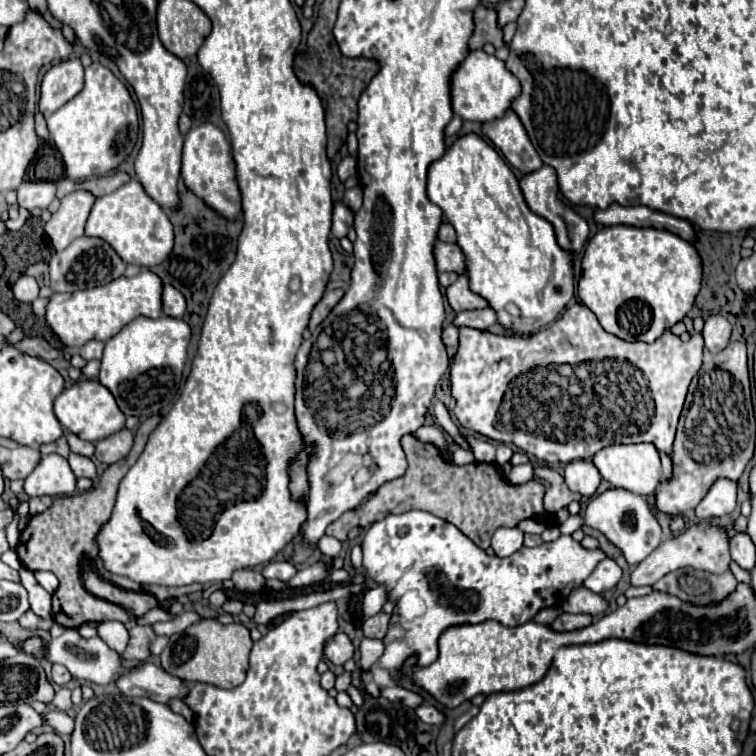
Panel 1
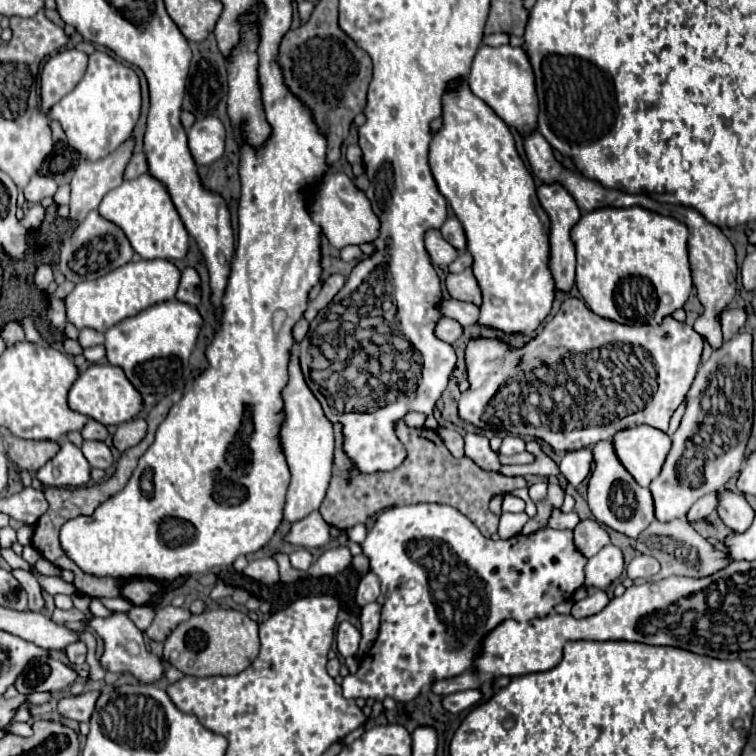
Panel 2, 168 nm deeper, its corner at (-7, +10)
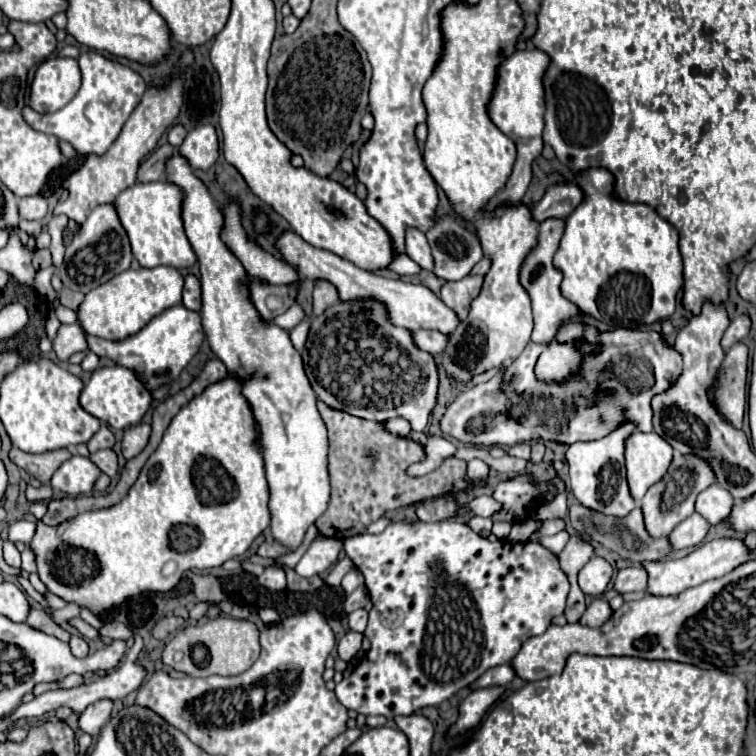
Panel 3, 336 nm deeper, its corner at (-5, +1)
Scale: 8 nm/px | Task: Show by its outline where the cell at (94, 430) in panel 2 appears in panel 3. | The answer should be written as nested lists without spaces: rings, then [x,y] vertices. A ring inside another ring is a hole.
[[[102,423],[100,431],[98,431],[90,441],[88,441],[88,449],[90,449],[90,453],[96,453],[96,451],[100,451],[100,449],[114,447],[114,443],[116,443],[114,433],[108,429],[108,425],[104,425],[104,423]]]

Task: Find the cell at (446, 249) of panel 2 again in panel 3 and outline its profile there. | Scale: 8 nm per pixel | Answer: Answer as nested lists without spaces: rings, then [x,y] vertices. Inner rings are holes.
[[[414,227],[406,229],[406,255],[416,261],[422,269],[432,271],[432,255],[428,249],[426,235]]]

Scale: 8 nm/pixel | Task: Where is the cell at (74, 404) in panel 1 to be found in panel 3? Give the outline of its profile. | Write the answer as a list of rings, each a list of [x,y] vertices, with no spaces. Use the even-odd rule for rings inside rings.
[[[122,365],[114,367],[102,367],[96,369],[88,381],[88,385],[82,389],[80,405],[98,417],[102,423],[110,425],[112,429],[126,429],[132,425],[138,425],[144,417],[144,413],[152,405],[152,393],[146,389],[146,385],[140,381],[140,377]]]

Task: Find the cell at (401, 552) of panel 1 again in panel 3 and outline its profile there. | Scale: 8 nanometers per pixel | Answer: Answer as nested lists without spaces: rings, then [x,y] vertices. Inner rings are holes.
[[[444,519],[444,521],[436,521],[436,523],[412,523],[412,521],[396,521],[392,525],[388,525],[382,533],[378,535],[354,535],[344,539],[344,551],[346,555],[354,561],[354,565],[362,571],[364,579],[366,579],[366,589],[370,593],[372,599],[372,609],[370,609],[370,619],[368,619],[368,627],[364,631],[366,639],[370,641],[370,651],[366,653],[366,659],[362,659],[356,669],[352,671],[352,675],[348,679],[342,679],[336,685],[336,697],[338,701],[346,707],[346,709],[354,709],[356,713],[362,715],[384,715],[384,717],[396,717],[396,715],[410,715],[422,707],[428,705],[440,705],[442,701],[450,699],[456,691],[460,691],[462,687],[472,685],[484,671],[496,667],[496,665],[504,665],[510,663],[514,659],[514,655],[520,651],[522,643],[534,635],[540,635],[548,629],[552,617],[562,615],[564,607],[566,607],[566,597],[570,591],[570,583],[566,573],[560,569],[558,565],[558,557],[548,551],[546,547],[542,547],[536,541],[526,541],[526,543],[510,543],[510,541],[488,541],[486,537],[478,535],[476,531],[472,531],[466,523],[458,521],[458,519]]]

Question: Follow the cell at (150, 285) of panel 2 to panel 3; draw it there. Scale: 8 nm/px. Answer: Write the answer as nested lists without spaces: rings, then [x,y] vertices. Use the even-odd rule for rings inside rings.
[[[168,265],[154,269],[142,267],[138,271],[128,269],[86,295],[84,303],[78,309],[78,321],[90,335],[110,341],[122,341],[136,335],[152,317],[160,315],[164,309],[182,303],[182,283],[182,275]]]

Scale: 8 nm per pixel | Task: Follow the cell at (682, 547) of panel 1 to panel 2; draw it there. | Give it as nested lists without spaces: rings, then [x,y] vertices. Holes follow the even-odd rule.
[[[642,554],[636,556],[636,558],[628,564],[628,568],[626,568],[628,578],[632,578],[632,580],[636,580],[636,578],[650,578],[650,576],[658,574],[658,570],[660,570],[658,560],[652,558],[652,556],[642,556]]]

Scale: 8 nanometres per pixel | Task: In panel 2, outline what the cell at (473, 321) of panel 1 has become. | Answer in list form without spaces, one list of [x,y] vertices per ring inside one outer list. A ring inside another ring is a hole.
[[[444,300],[442,302],[442,314],[448,318],[458,320],[462,326],[472,326],[476,324],[478,318],[478,306],[476,304],[468,304],[468,302],[460,302],[460,300]],[[472,322],[472,324],[468,324]]]

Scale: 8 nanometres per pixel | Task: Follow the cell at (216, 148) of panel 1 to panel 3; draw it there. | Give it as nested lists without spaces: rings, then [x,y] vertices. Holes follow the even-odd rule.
[[[200,125],[192,129],[178,151],[192,169],[210,169],[220,155],[216,129],[212,125]]]

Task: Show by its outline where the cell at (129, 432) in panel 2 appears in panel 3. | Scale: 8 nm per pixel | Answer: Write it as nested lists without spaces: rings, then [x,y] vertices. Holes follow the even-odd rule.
[[[140,423],[134,427],[128,427],[124,431],[124,439],[122,439],[122,455],[126,459],[136,457],[148,443],[150,437],[150,425],[148,423]]]

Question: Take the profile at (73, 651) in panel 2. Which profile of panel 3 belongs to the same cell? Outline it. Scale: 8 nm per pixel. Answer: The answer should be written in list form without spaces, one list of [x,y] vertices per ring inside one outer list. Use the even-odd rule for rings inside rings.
[[[74,635],[70,639],[70,649],[72,649],[72,653],[76,657],[86,657],[88,655],[88,643],[82,637],[78,637],[78,635]]]

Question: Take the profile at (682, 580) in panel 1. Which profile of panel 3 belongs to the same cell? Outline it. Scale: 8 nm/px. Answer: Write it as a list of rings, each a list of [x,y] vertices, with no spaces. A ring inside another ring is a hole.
[[[574,503],[574,505],[570,505],[570,523],[572,523],[572,529],[576,531],[576,535],[580,535],[588,541],[596,541],[596,543],[616,551],[620,557],[630,559],[634,563],[658,561],[658,559],[662,559],[662,555],[668,555],[668,551],[670,551],[666,537],[660,537],[660,539],[648,537],[646,529],[644,529],[644,519],[642,519],[640,507],[632,509],[626,517],[610,517],[610,515],[600,513],[600,511],[588,509],[580,503]]]

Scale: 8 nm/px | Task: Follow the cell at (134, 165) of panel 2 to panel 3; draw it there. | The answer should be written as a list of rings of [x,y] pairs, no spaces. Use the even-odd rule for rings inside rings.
[[[162,145],[158,147],[138,169],[138,181],[140,183],[148,183],[148,181],[160,181],[164,177],[164,169],[166,169],[166,161],[174,155],[174,147],[172,145]]]

